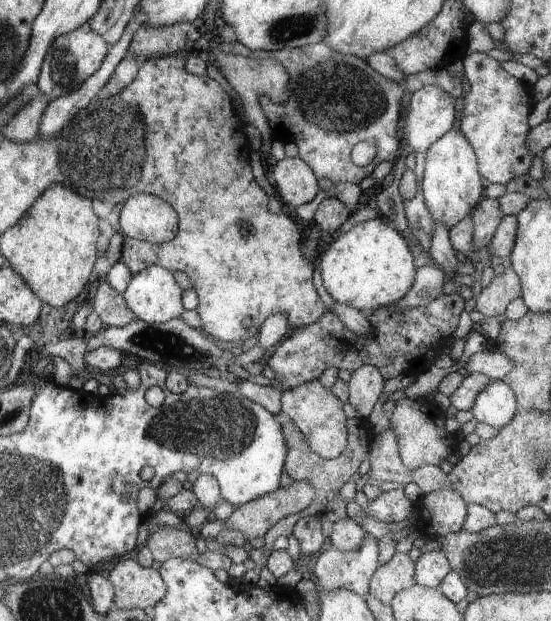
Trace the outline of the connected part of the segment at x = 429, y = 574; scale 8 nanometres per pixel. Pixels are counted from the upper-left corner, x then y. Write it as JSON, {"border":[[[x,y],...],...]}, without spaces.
{"border":[[[442,551],[422,552],[417,553],[417,558],[418,585],[438,589],[442,580],[452,571],[447,554]]]}

